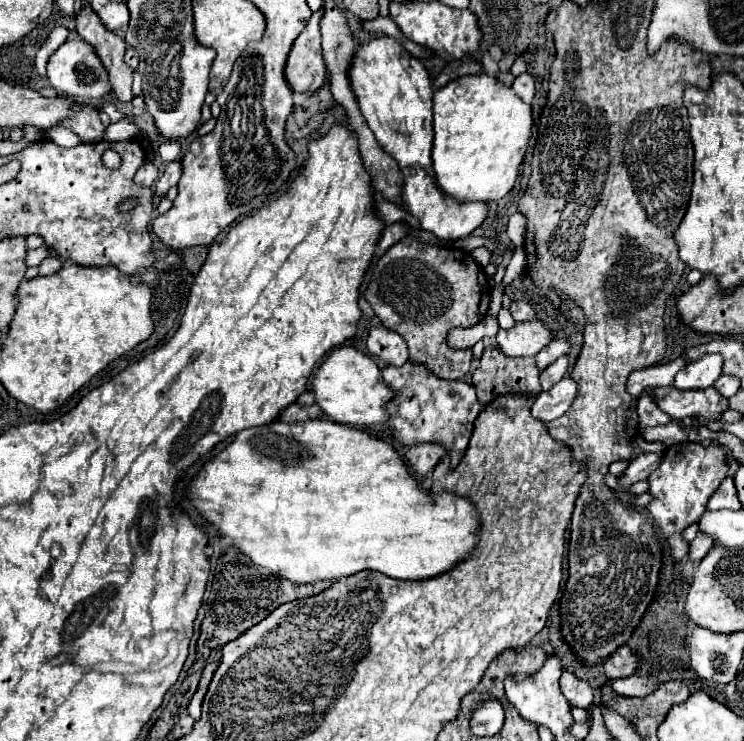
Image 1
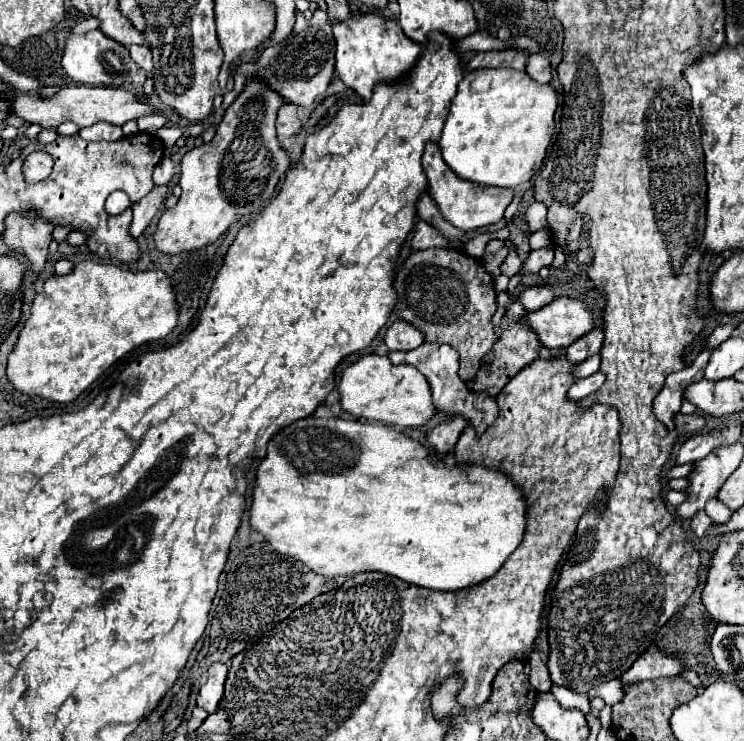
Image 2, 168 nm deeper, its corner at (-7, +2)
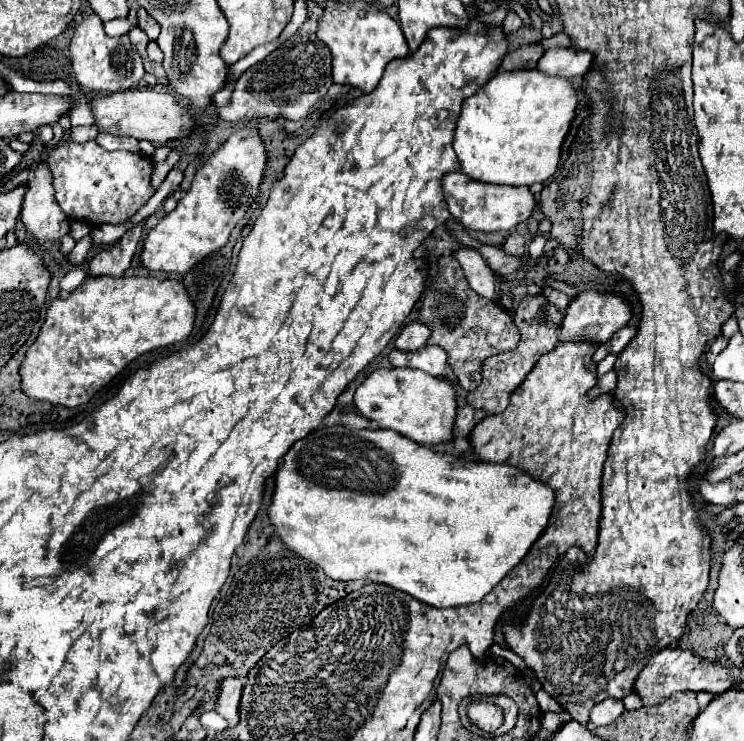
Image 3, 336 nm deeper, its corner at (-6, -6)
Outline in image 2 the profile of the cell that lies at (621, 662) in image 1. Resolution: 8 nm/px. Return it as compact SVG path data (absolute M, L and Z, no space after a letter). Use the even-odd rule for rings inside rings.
M649 646L633 666L621 676L621 682L641 682L641 680L655 680L655 678L675 678L683 670L683 664L675 658L665 656L657 646Z

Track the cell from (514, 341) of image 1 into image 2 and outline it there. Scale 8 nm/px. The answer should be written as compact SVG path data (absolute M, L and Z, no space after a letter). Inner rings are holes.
M561 296L541 310L529 312L525 324L537 334L545 348L557 350L589 332L593 328L593 318L583 302Z

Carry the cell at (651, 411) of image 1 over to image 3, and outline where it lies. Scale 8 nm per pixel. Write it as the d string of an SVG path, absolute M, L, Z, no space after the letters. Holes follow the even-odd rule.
M718 336L716 340L714 340L714 344L710 346L710 350L708 350L708 354L706 354L706 362L708 364L712 364L714 362L714 358L726 348L726 344L728 344L728 338L724 338L724 336Z

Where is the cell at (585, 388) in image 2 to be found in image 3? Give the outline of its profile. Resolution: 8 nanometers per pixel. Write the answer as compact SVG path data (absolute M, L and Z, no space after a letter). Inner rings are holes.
M610 370L608 374L600 376L598 382L600 384L590 390L590 396L598 396L598 394L604 394L604 392L612 392L616 388L616 370Z

